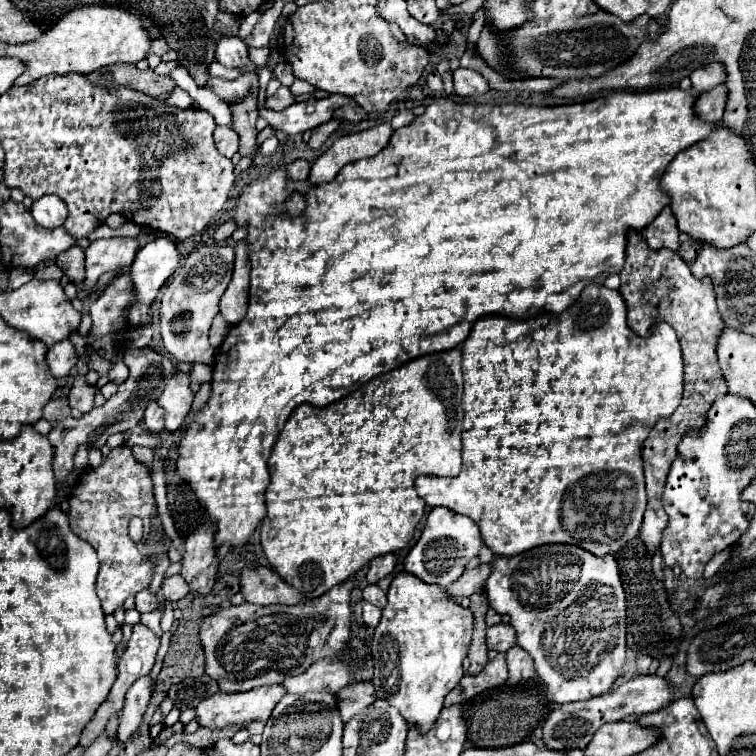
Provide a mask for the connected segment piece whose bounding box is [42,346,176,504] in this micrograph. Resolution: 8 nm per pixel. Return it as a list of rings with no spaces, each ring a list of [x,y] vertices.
[[[128,348],[124,352],[124,364],[128,366],[130,370],[130,376],[124,384],[118,386],[118,392],[108,398],[100,408],[94,408],[92,412],[88,412],[86,416],[82,418],[74,418],[70,412],[70,404],[68,404],[68,396],[58,396],[58,398],[52,398],[46,406],[44,406],[44,418],[52,424],[52,430],[48,434],[48,440],[54,448],[54,476],[56,476],[56,504],[60,504],[64,500],[64,480],[66,476],[72,472],[74,464],[74,452],[80,444],[88,444],[88,446],[94,446],[94,448],[102,448],[106,444],[106,438],[116,434],[116,432],[122,432],[122,430],[130,430],[134,426],[140,424],[142,420],[142,414],[146,410],[146,406],[150,402],[154,402],[158,398],[158,394],[162,392],[162,388],[166,386],[170,374],[174,372],[176,364],[168,358],[168,356],[162,356],[154,350],[148,350],[148,348]]]

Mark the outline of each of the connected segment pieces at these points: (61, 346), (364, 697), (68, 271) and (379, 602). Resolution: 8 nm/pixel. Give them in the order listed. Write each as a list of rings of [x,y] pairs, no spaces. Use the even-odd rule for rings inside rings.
[[[58,342],[58,344],[50,346],[46,352],[46,364],[48,364],[48,370],[54,378],[68,376],[70,368],[76,362],[78,362],[78,356],[74,352],[72,342]]]
[[[352,682],[336,692],[338,708],[342,714],[342,720],[348,722],[362,710],[366,710],[370,704],[376,702],[376,690],[372,682]]]
[[[70,246],[67,251],[56,258],[56,264],[60,266],[63,273],[74,284],[82,282],[82,274],[84,274],[84,250],[80,246]]]
[[[368,584],[368,586],[364,588],[362,596],[364,596],[364,600],[366,600],[366,602],[376,604],[378,608],[384,608],[384,606],[386,606],[386,594],[384,594],[378,586],[374,586],[374,584]]]

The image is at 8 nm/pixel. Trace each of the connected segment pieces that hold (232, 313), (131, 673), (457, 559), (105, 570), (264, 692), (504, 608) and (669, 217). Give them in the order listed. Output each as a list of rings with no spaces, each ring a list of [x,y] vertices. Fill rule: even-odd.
[[[246,240],[236,242],[234,252],[236,252],[236,262],[234,262],[232,280],[226,288],[226,294],[220,298],[220,312],[218,312],[230,324],[240,322],[246,314],[246,294],[248,294],[248,274],[250,274]]]
[[[142,622],[134,624],[134,628],[132,628],[132,638],[130,638],[128,648],[126,648],[126,652],[124,652],[124,656],[120,658],[120,664],[118,664],[118,678],[116,678],[116,682],[114,682],[110,694],[108,694],[108,700],[96,710],[94,718],[92,718],[92,720],[88,722],[88,726],[82,730],[80,746],[84,746],[84,748],[90,746],[90,742],[94,742],[94,740],[98,738],[98,734],[104,732],[106,720],[108,720],[112,714],[116,714],[116,712],[122,710],[122,702],[124,702],[124,694],[126,694],[126,690],[130,688],[130,684],[132,684],[134,680],[138,680],[138,678],[142,678],[142,676],[146,676],[146,674],[150,672],[150,668],[152,668],[152,664],[154,664],[154,660],[156,660],[158,646],[160,646],[160,638],[156,638],[156,636],[142,624]]]
[[[438,506],[430,510],[420,540],[404,558],[404,570],[428,584],[440,584],[448,588],[464,574],[468,560],[478,556],[480,548],[482,548],[482,536],[478,526],[462,514],[456,514],[448,508]]]
[[[128,446],[112,448],[110,456],[104,458],[100,468],[86,468],[80,480],[72,486],[68,496],[70,528],[98,552],[100,572],[96,594],[102,602],[104,614],[112,614],[128,596],[134,596],[150,584],[150,562],[146,562],[146,554],[142,554],[138,544],[128,536],[128,522],[130,518],[140,516],[148,524],[152,508],[152,480],[146,470],[142,470],[142,464],[136,462]]]
[[[280,684],[260,686],[250,692],[218,692],[196,706],[196,720],[202,728],[216,730],[250,720],[264,720],[284,696]]]
[[[546,544],[514,558],[498,556],[492,566],[494,570],[484,586],[488,602],[498,614],[510,616],[510,624],[518,634],[518,646],[534,658],[538,682],[546,686],[548,698],[566,704],[608,692],[626,660],[626,596],[614,556],[594,556],[572,544]]]
[[[666,206],[652,224],[640,230],[640,234],[646,238],[648,246],[658,250],[658,248],[668,248],[668,250],[678,250],[678,226],[672,210]]]

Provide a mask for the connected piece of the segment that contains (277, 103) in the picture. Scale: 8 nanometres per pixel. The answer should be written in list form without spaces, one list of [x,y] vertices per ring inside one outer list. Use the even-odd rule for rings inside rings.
[[[280,86],[280,88],[276,90],[276,94],[274,94],[270,100],[264,102],[264,106],[266,106],[266,108],[272,108],[272,110],[284,110],[286,106],[290,106],[290,104],[294,104],[294,102],[296,102],[296,96],[290,92],[290,88]]]

